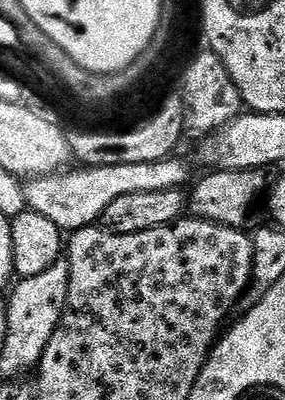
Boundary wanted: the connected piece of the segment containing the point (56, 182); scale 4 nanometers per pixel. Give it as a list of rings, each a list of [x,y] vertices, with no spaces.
[[[179,155],[153,163],[121,163],[121,167],[92,165],[75,168],[79,169],[68,168],[66,171],[46,173],[44,177],[32,177],[23,187],[28,210],[45,215],[45,219],[53,219],[53,223],[57,223],[57,227],[64,231],[84,229],[96,224],[102,218],[105,207],[121,199],[121,195],[183,189],[192,180],[190,167]]]

